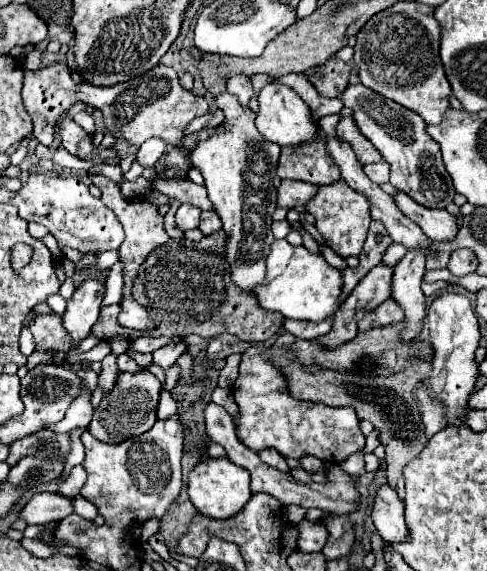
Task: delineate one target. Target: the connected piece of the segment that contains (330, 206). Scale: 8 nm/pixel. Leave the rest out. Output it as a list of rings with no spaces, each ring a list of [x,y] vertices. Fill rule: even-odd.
[[[336,182],[332,186],[322,186],[312,198],[312,202],[306,204],[308,212],[316,216],[316,228],[318,232],[326,238],[328,246],[338,254],[338,256],[358,256],[362,250],[362,244],[368,234],[368,224],[370,224],[370,214],[368,214],[368,200],[362,194],[356,194],[354,190],[348,190],[342,182]]]

